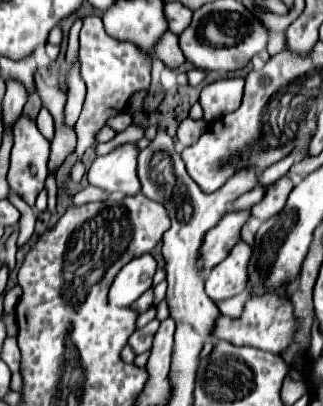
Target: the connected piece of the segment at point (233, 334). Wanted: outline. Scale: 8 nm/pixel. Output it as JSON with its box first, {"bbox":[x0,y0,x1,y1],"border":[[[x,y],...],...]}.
{"bbox":[213,296,297,354],"border":[[[261,296],[261,298],[247,300],[239,318],[229,318],[221,314],[213,336],[217,340],[227,340],[235,346],[253,346],[273,354],[281,354],[281,350],[289,346],[295,328],[297,328],[297,322],[293,318],[293,306],[289,300],[277,298],[277,296]]]}

